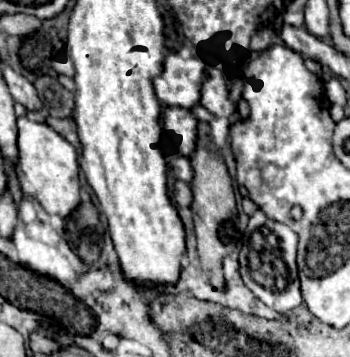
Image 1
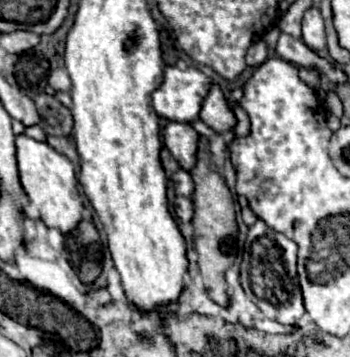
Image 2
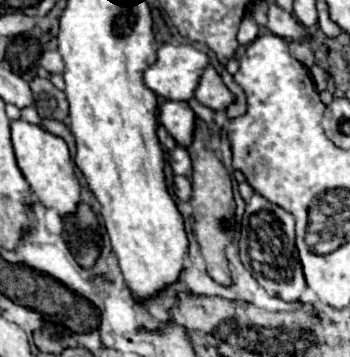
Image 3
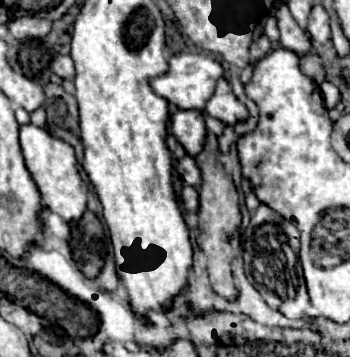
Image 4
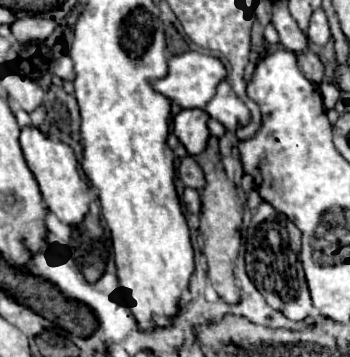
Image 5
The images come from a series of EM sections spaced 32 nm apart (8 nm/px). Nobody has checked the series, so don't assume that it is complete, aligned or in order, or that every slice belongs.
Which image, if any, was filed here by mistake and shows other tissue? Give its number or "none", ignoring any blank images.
none

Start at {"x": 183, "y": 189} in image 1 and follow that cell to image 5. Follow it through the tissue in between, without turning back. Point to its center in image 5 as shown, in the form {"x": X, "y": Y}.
{"x": 191, "y": 197}

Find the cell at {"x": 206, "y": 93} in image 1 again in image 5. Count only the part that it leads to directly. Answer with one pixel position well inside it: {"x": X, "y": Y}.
{"x": 226, "y": 107}

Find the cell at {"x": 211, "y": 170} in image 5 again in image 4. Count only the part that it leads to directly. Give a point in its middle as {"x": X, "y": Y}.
{"x": 219, "y": 216}

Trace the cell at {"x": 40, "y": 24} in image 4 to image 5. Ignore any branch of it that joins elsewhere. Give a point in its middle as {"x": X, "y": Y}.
{"x": 29, "y": 29}

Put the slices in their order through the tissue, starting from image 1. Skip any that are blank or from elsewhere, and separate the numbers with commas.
1, 2, 3, 4, 5

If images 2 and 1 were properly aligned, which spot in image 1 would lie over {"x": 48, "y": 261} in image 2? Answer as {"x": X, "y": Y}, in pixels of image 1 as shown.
{"x": 49, "y": 246}

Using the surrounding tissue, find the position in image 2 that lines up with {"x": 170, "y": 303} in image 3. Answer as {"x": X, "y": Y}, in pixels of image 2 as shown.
{"x": 171, "y": 325}

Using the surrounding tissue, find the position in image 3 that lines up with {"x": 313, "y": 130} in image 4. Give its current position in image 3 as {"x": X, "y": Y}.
{"x": 304, "y": 115}

